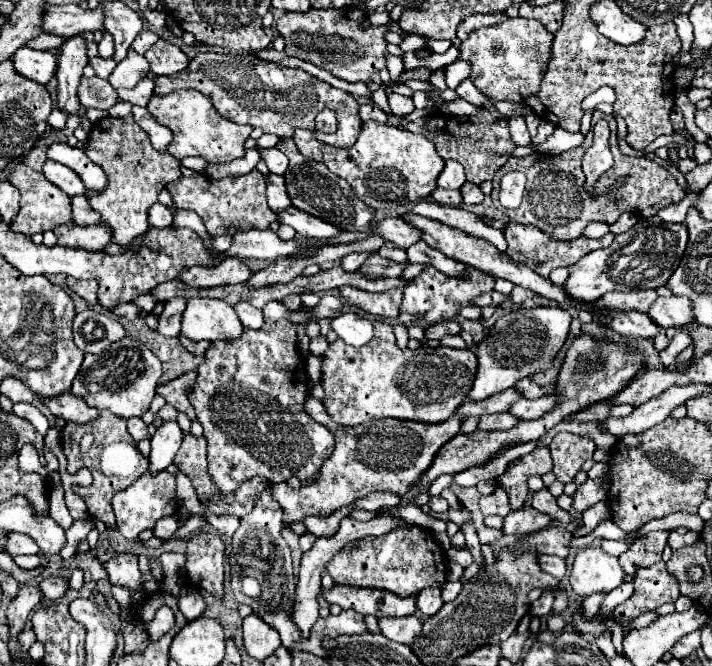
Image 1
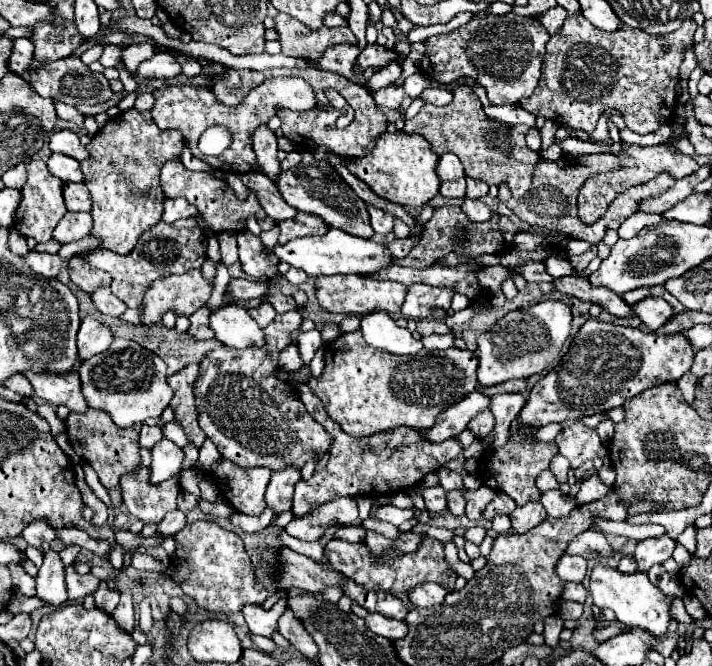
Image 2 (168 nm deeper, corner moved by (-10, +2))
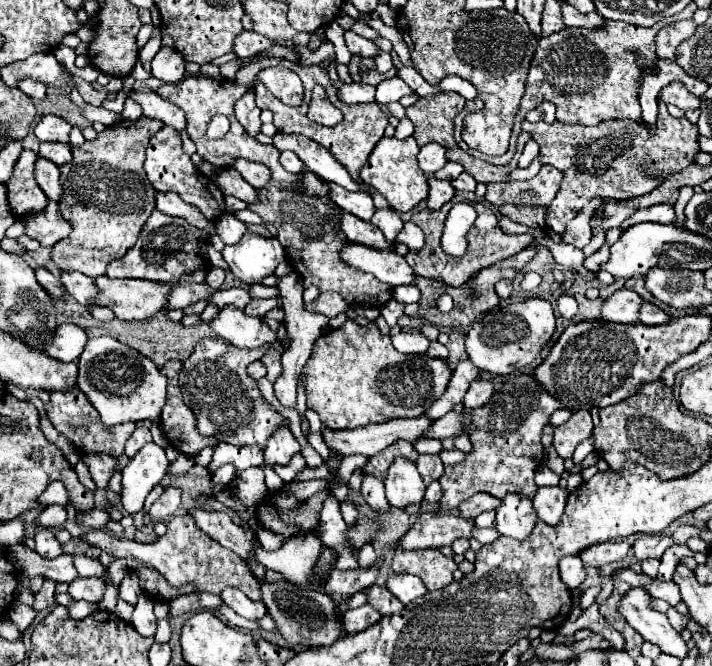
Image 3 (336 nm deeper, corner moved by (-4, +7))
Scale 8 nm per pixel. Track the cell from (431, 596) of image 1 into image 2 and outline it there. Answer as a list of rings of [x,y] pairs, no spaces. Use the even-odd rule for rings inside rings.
[[[426,582],[426,586],[416,586],[410,594],[410,602],[416,606],[416,608],[432,608],[436,604],[442,604],[444,598],[446,598],[448,590],[444,590],[442,586],[438,584],[430,584]]]

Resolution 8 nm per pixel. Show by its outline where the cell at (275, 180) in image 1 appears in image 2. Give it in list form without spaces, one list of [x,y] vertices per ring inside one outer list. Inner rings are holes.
[[[260,126],[254,132],[252,140],[254,140],[254,152],[256,152],[256,160],[258,160],[260,170],[272,182],[278,182],[280,174],[282,174],[282,168],[280,168],[280,160],[276,156],[278,148],[276,148],[276,136],[274,136],[274,132],[270,132],[266,126]]]

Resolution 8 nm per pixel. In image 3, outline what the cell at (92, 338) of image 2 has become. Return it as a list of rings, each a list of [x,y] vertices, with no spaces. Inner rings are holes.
[[[64,323],[56,329],[56,337],[52,337],[52,341],[44,345],[44,353],[52,359],[68,363],[68,361],[76,361],[80,357],[86,343],[88,343],[88,337],[80,327]]]

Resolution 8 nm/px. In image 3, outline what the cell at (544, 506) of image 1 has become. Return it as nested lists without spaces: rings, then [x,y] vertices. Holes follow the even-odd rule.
[[[538,487],[532,503],[538,513],[538,519],[548,525],[558,525],[564,513],[568,491],[560,487]]]

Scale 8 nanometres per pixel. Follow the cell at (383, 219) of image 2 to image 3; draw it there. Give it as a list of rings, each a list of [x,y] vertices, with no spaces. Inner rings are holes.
[[[328,183],[328,197],[346,213],[360,217],[362,221],[370,221],[372,213],[376,211],[372,197],[364,191],[348,191],[336,183]]]

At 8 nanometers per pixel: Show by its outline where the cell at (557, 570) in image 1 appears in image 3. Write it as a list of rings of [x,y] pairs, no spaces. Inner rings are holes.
[[[564,557],[560,561],[560,577],[566,583],[568,589],[576,589],[584,583],[586,579],[586,571],[584,571],[584,563],[580,557]]]

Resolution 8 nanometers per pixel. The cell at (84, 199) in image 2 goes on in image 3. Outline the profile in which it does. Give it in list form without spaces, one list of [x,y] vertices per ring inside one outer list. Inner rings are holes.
[[[38,155],[36,167],[34,167],[34,177],[36,177],[36,183],[40,185],[40,189],[44,191],[44,195],[48,199],[54,199],[54,201],[60,199],[60,193],[62,193],[60,171],[50,159],[44,159]]]

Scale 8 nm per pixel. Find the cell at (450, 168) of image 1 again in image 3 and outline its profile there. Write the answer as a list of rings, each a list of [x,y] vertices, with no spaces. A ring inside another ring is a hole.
[[[430,143],[430,145],[424,145],[420,147],[418,155],[416,155],[418,163],[420,163],[420,169],[426,173],[426,175],[432,175],[434,171],[442,169],[446,165],[446,153],[440,145],[436,143]]]

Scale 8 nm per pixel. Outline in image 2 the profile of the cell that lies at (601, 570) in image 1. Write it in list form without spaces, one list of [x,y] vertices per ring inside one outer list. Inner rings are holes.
[[[594,566],[590,572],[590,594],[598,608],[610,608],[620,622],[624,622],[630,628],[644,628],[650,630],[650,634],[664,634],[668,630],[670,614],[668,606],[672,598],[666,598],[660,594],[660,590],[648,580],[648,574],[632,572],[624,574],[610,566]]]

